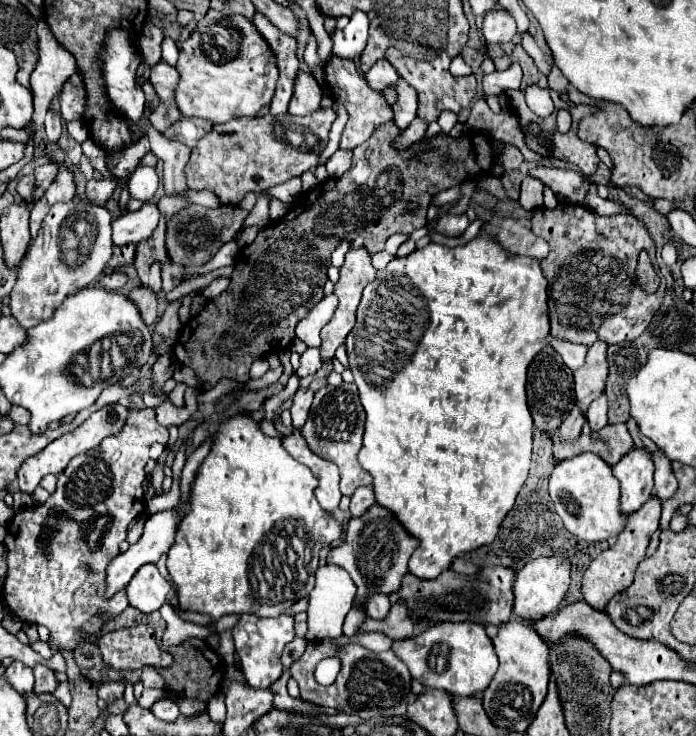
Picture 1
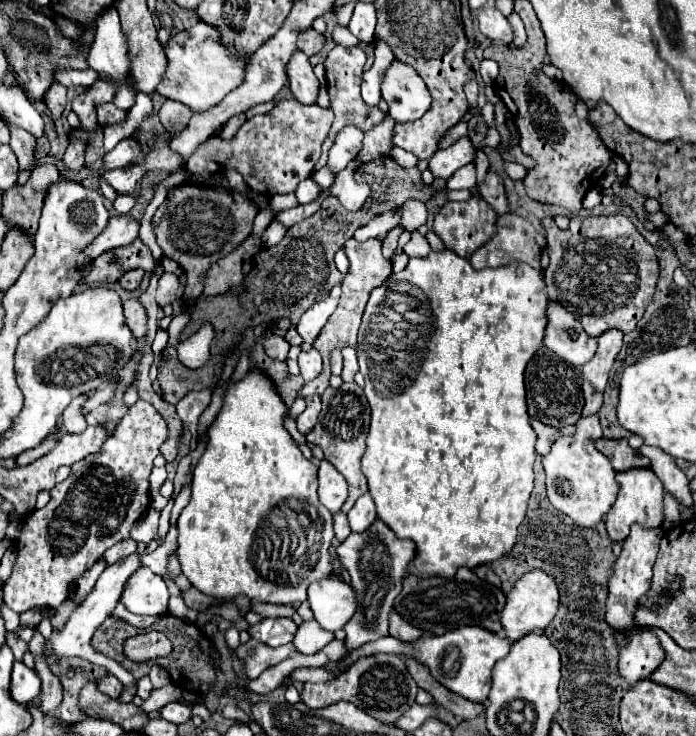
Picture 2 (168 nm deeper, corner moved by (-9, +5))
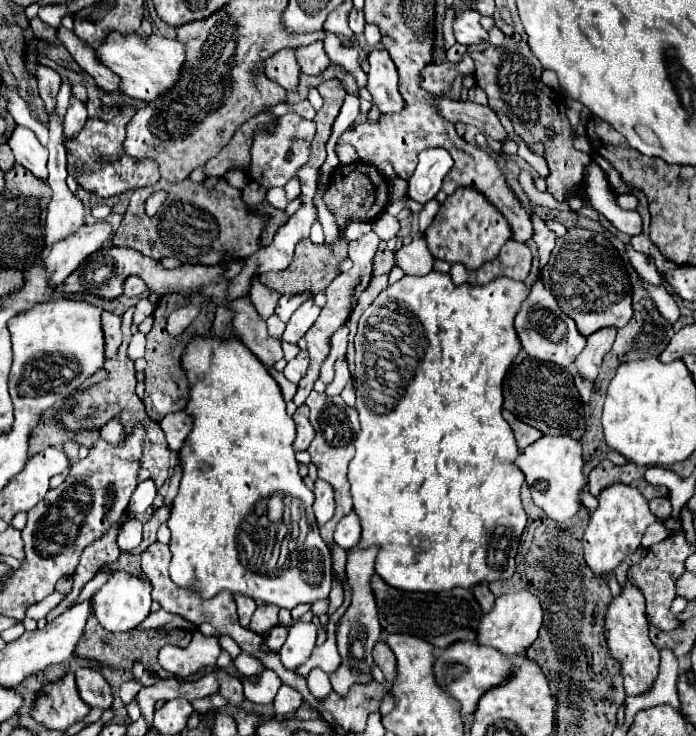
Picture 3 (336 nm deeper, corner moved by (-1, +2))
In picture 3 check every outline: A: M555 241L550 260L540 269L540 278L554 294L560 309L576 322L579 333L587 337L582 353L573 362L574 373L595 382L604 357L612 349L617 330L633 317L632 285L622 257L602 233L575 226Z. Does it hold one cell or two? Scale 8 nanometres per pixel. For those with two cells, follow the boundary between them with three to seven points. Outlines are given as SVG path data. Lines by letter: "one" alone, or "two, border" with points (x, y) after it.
A: two, border (617, 329), (613, 326), (606, 326), (596, 330), (587, 338)

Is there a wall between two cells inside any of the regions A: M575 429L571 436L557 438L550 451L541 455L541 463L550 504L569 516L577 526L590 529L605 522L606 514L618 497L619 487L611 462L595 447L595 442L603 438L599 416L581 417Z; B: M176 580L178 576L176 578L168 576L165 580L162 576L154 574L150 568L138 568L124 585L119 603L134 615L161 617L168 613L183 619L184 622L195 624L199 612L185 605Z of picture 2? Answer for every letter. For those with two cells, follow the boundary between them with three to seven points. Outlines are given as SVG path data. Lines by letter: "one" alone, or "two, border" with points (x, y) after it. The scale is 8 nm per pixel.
A: one
B: two, border (166, 580), (167, 593), (169, 595), (166, 612)

